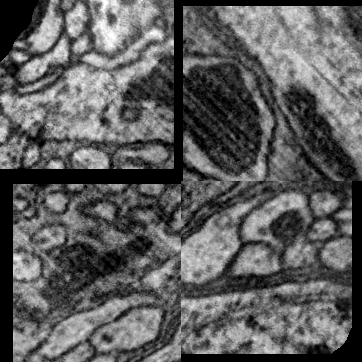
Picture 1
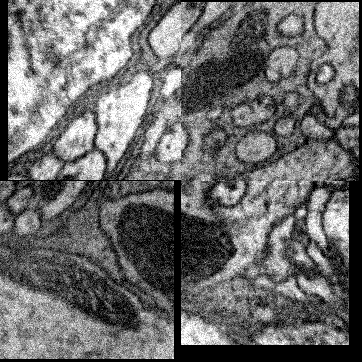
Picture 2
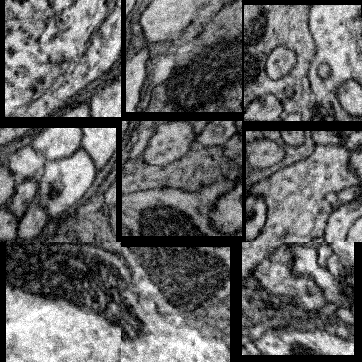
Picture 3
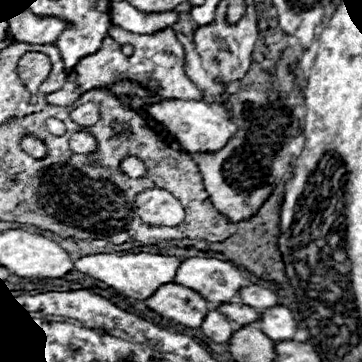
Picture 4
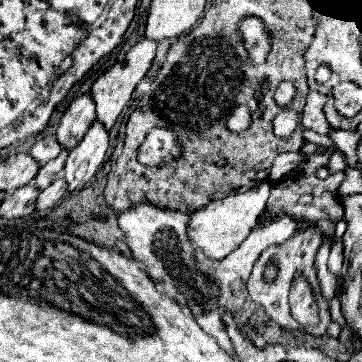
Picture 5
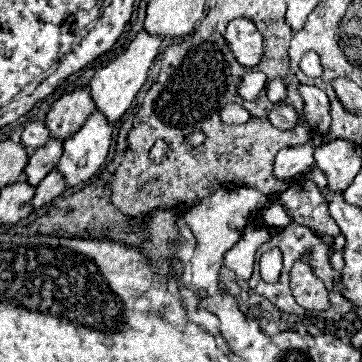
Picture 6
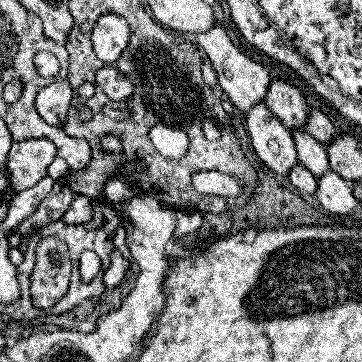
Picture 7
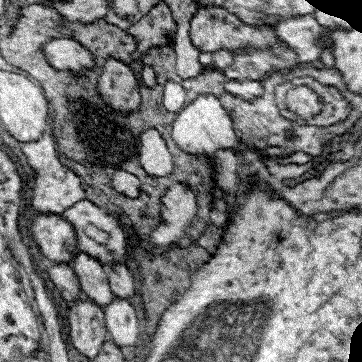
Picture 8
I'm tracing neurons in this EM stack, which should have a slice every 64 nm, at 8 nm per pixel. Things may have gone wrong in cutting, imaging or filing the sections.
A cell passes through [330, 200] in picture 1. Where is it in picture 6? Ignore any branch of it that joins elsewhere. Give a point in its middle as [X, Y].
[51, 187]

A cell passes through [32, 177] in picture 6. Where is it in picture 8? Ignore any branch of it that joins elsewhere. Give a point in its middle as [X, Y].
[92, 275]

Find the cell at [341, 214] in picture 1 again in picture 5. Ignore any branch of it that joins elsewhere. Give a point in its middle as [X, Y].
[19, 204]

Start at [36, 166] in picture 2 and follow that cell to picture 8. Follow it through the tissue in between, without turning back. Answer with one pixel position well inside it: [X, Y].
[64, 279]

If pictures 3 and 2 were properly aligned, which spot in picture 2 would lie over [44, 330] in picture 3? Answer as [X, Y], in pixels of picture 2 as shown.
[34, 325]

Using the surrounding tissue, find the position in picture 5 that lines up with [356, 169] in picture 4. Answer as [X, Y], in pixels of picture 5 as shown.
[134, 350]

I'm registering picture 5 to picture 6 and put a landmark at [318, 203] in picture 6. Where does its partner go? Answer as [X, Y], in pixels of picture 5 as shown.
[319, 189]

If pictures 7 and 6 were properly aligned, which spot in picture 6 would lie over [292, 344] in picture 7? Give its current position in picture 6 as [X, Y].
[65, 348]

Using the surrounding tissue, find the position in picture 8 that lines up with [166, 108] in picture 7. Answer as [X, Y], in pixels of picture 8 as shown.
[126, 139]

